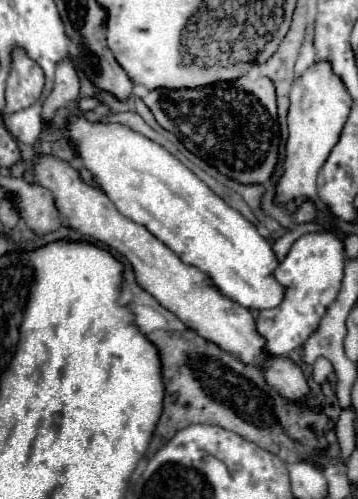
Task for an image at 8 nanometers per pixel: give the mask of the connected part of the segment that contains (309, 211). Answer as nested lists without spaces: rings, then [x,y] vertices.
[[[306,200],[302,202],[296,212],[294,212],[294,224],[304,224],[304,222],[314,222],[318,218],[318,212],[316,212],[316,206],[314,202]]]

